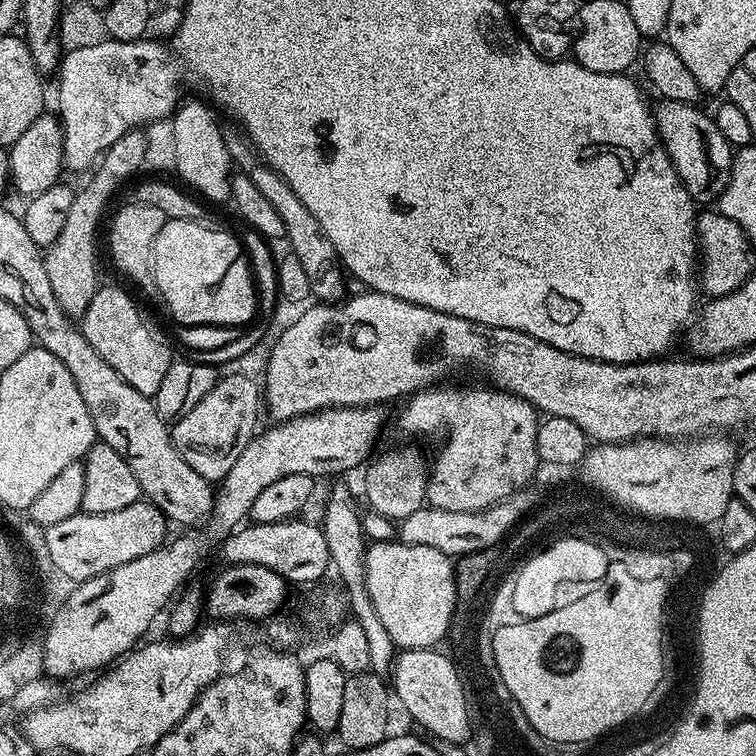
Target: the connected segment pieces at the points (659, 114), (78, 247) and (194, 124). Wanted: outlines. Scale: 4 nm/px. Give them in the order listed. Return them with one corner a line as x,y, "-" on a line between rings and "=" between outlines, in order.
661,99
659,103
654,108
656,129
670,162
674,162
678,178
697,205
708,206
711,205
708,204
711,200
712,203
719,201
730,182
734,155
732,144
722,138
722,130
718,130
715,119
709,113
707,116
700,106
665,99
=
133,130
122,134
122,138
114,142
114,146
102,153
94,171
87,177
88,185
72,197
70,214
66,214
62,234
58,234
44,256
46,274
50,277
50,286
54,286
54,298
69,318
83,316
86,306
90,306
90,298
94,298
96,293
96,231
100,228
100,219
104,216
104,207
107,206
112,191
123,180
130,179
143,166
144,159
148,156
148,140
142,133
143,131
=
185,99
172,113
172,160
176,163
177,174
189,184
184,183
193,193
199,194
205,201
227,201
232,194
232,156
226,150
222,124
216,121
215,114
211,112
213,109
204,104
198,100

